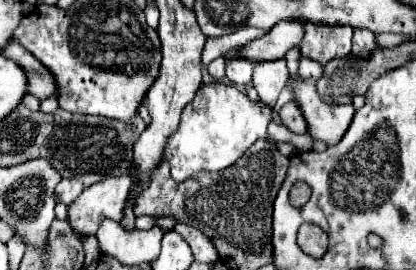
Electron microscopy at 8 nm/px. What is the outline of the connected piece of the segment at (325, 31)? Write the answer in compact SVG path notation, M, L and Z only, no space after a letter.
M316 25L316 29L306 29L306 35L300 43L304 57L318 63L326 63L334 57L344 57L350 53L352 27L350 25Z

